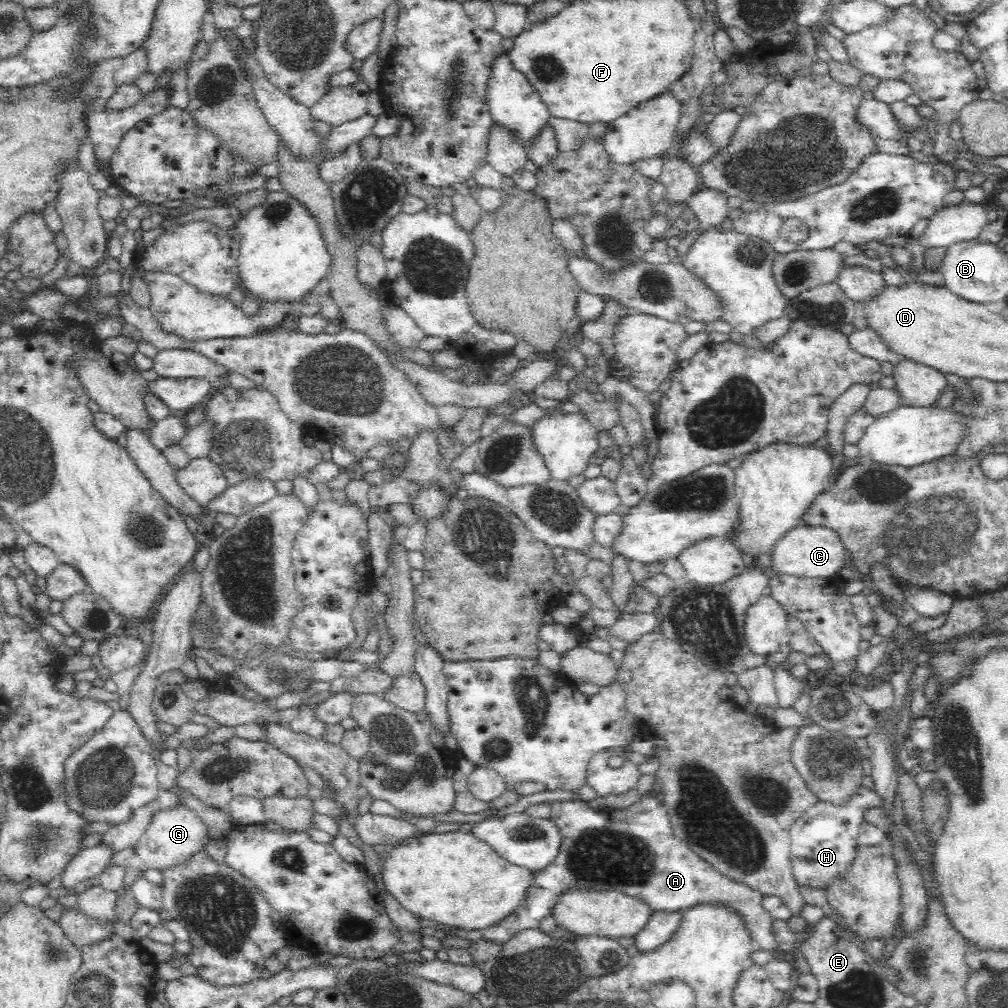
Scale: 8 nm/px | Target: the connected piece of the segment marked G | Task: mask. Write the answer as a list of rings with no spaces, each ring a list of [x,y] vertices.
[[[178,806],[174,810],[158,812],[146,828],[145,834],[134,845],[134,852],[144,861],[144,866],[152,870],[172,870],[176,866],[188,864],[196,854],[208,846],[211,838],[208,828],[194,811],[186,806]]]

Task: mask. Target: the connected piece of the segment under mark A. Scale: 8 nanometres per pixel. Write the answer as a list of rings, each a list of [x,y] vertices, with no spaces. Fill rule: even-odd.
[[[654,793],[644,794],[626,808],[594,809],[584,800],[562,800],[550,804],[552,821],[562,834],[563,844],[552,864],[534,874],[526,898],[498,924],[482,929],[484,939],[506,942],[514,933],[539,928],[540,920],[553,916],[556,902],[568,890],[614,890],[648,903],[655,911],[685,911],[709,904],[735,912],[744,923],[756,948],[776,952],[771,922],[761,905],[763,894],[720,874],[676,838],[672,821]]]

